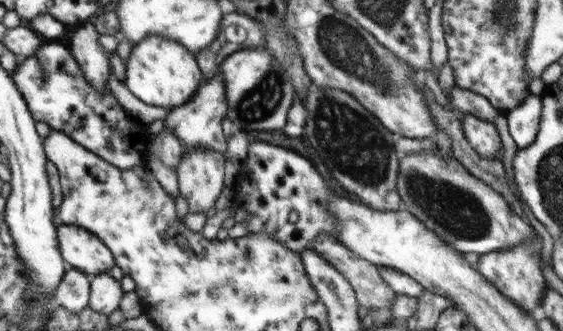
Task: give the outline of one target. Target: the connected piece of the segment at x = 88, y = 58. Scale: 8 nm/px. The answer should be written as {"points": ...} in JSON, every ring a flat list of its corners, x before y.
{"points":[[85,22,73,34,70,47,90,85,98,92,108,90,110,63,103,54,103,47,99,45,99,32,96,26,91,22]]}

